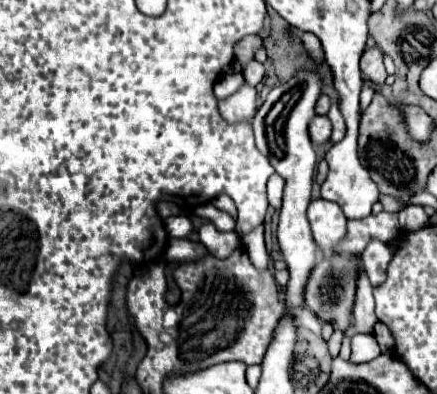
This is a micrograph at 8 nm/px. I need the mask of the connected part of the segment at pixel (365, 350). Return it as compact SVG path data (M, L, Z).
M354 335L350 339L350 343L352 343L350 361L354 361L354 363L366 363L380 355L380 347L378 347L378 341L374 335Z

